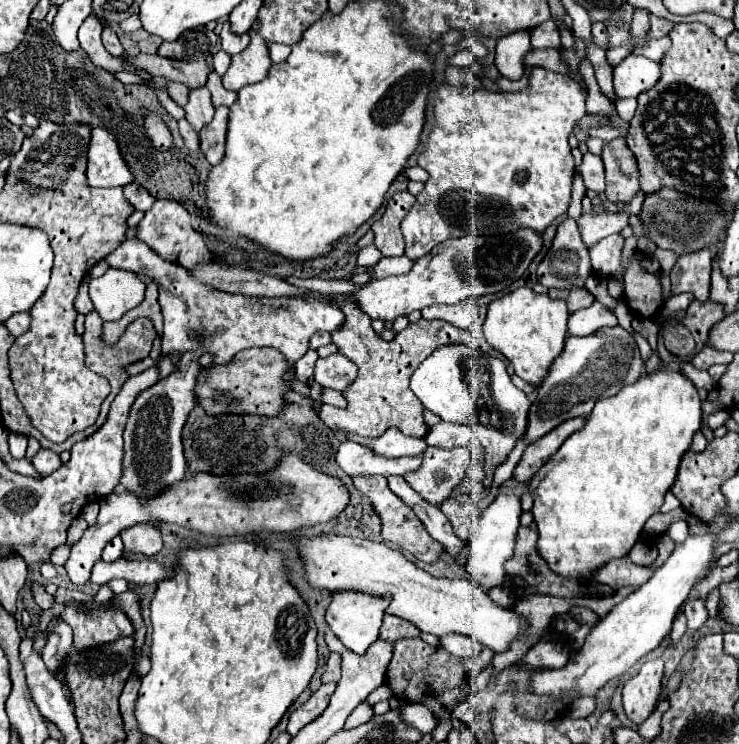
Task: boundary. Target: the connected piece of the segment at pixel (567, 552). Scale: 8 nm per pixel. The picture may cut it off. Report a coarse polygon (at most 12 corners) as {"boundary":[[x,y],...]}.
{"boundary":[[658,367],[528,483],[538,553],[590,581],[660,511],[700,423]]}

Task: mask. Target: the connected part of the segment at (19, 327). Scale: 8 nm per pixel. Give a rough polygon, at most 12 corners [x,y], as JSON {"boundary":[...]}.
{"boundary":[[16,313],[4,325],[14,337],[30,327],[30,313]]}

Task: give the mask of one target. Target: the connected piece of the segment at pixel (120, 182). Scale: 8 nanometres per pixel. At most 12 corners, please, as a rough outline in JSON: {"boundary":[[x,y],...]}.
{"boundary":[[96,127],[88,143],[88,187],[134,179],[118,141]]}

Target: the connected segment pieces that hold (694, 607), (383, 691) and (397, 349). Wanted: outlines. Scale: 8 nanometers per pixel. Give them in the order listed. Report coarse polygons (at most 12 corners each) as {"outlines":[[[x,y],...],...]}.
{"outlines":[[[688,599],[683,604],[688,629],[706,623],[705,599]],[[383,684],[366,699],[370,706],[389,700],[391,689]],[[346,303],[332,343],[356,363],[332,429],[424,437],[410,375],[434,349],[470,333],[420,319],[388,343]]]}

